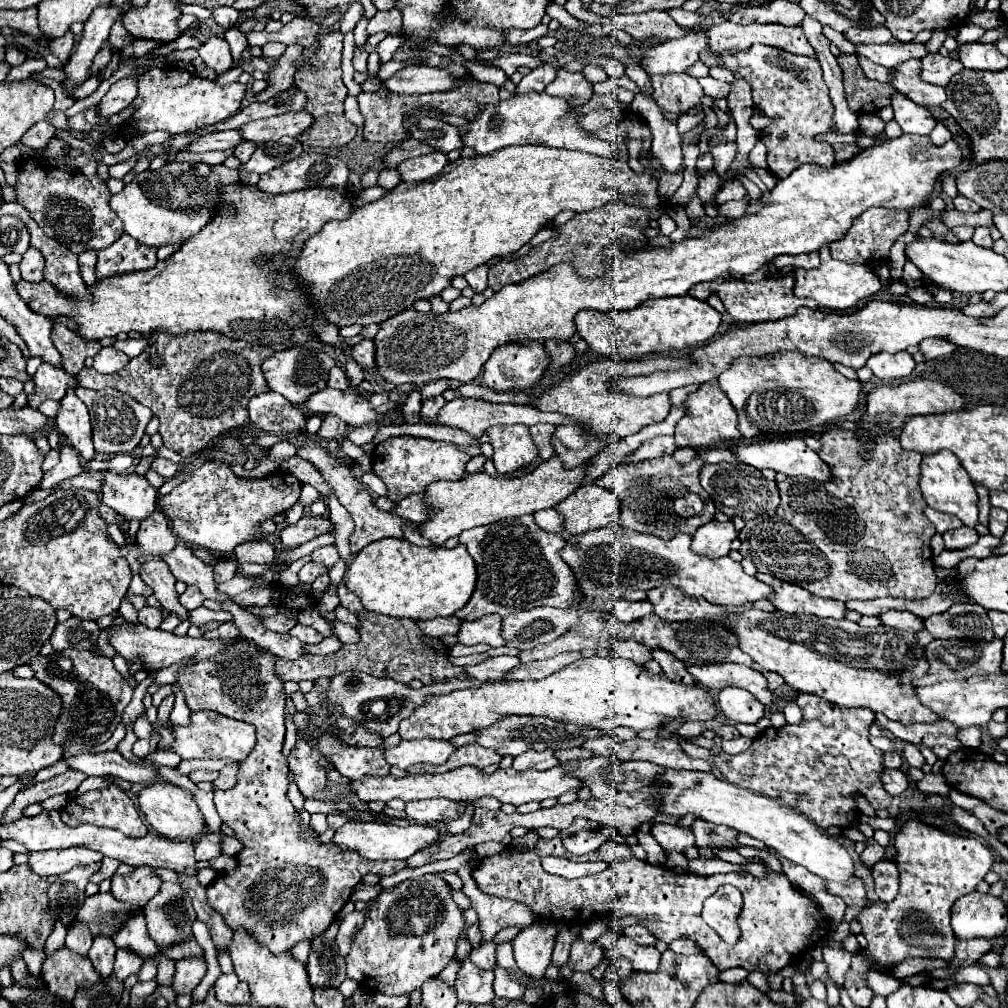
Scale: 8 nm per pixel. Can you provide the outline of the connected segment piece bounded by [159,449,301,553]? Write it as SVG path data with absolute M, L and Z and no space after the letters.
M211 449L197 455L195 461L187 465L189 479L175 487L169 495L159 497L159 507L171 521L171 529L183 541L217 551L231 553L237 545L263 539L261 523L277 513L285 513L297 503L301 493L301 483L289 473L277 471L265 479L243 479L235 477L229 465L219 461L207 461Z

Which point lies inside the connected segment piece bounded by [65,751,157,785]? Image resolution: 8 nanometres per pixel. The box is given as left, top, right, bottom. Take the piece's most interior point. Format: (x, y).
(111, 762)

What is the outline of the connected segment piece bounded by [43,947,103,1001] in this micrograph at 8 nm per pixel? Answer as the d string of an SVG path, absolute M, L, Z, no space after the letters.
M61 947L53 955L47 955L43 961L43 977L57 997L71 1001L75 991L83 985L95 985L95 981L103 981L91 965L87 957L71 953Z

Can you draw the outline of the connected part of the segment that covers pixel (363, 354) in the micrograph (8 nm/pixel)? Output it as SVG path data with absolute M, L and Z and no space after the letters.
M363 339L361 343L353 345L351 357L353 357L353 361L357 361L361 367L373 369L373 367L375 367L375 345L373 345L373 341L371 341L371 339Z

